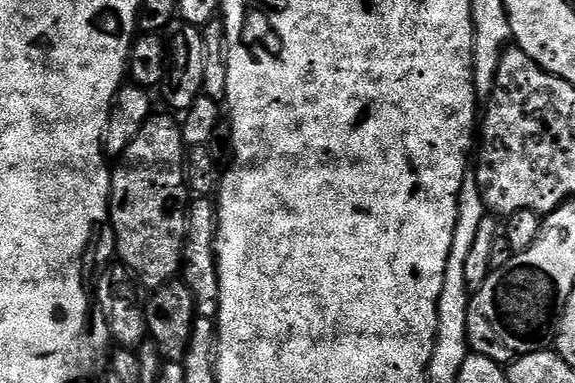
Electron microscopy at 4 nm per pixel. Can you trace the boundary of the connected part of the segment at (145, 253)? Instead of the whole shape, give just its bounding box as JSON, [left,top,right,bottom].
[107,112,191,292]

